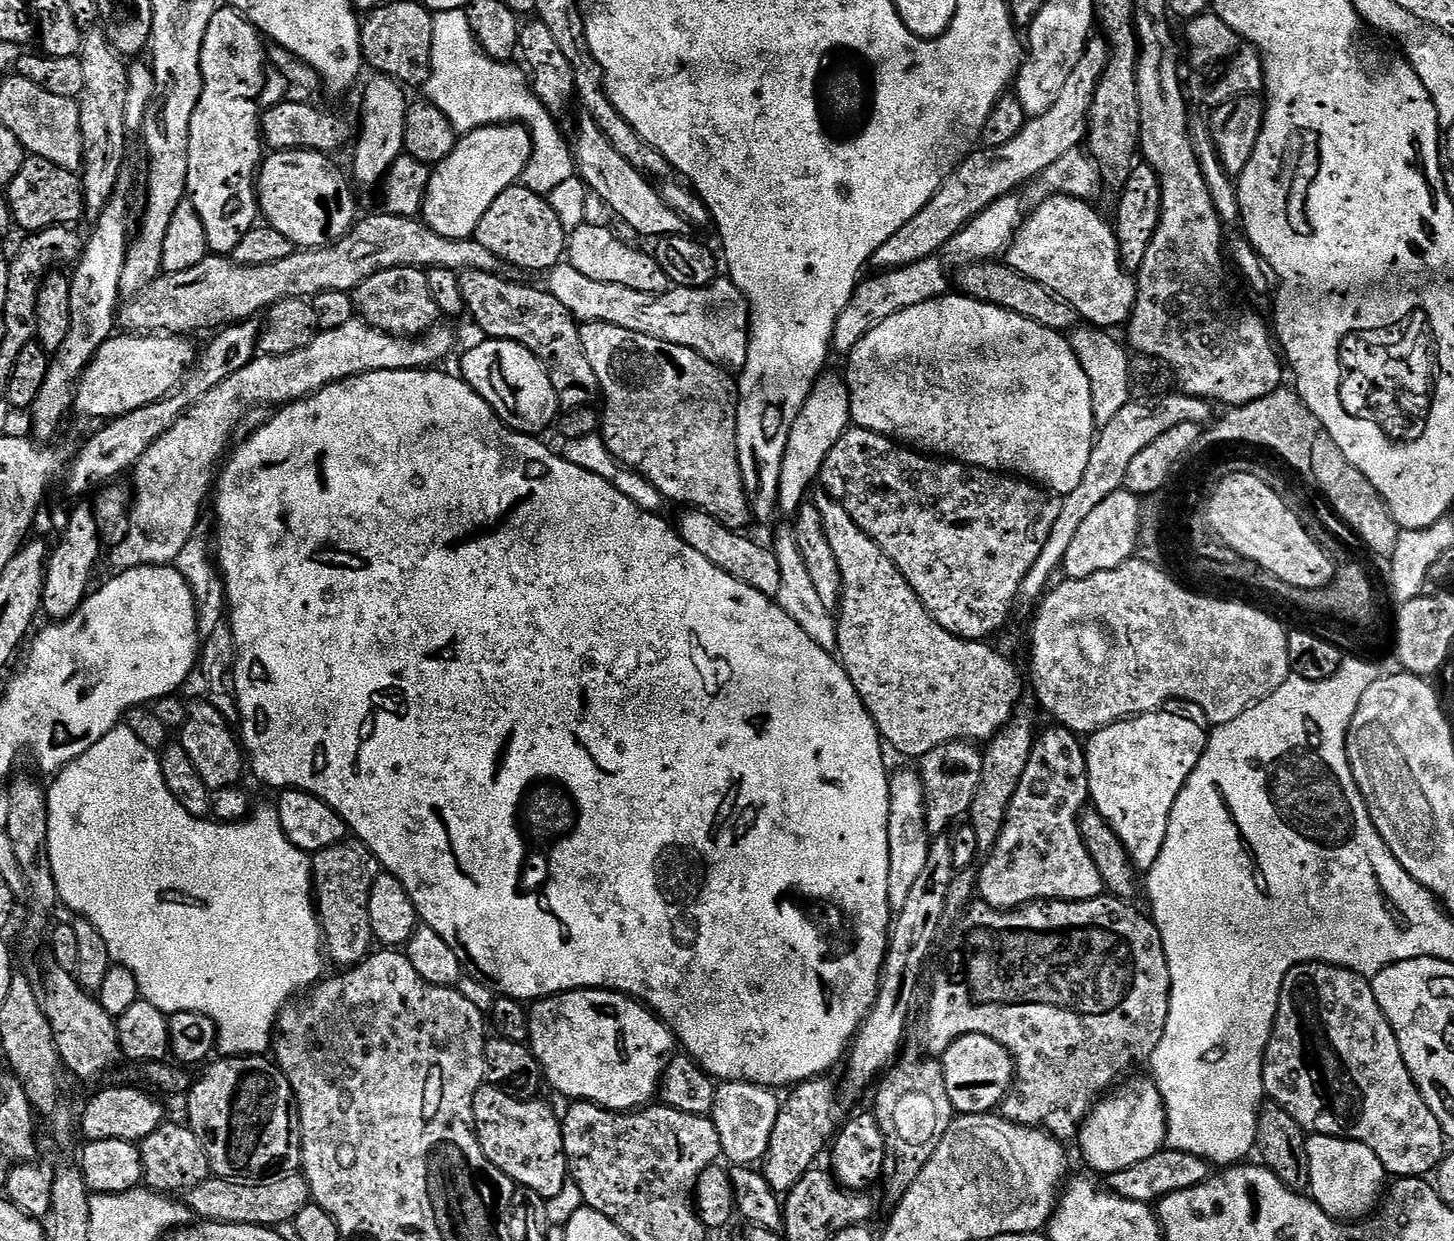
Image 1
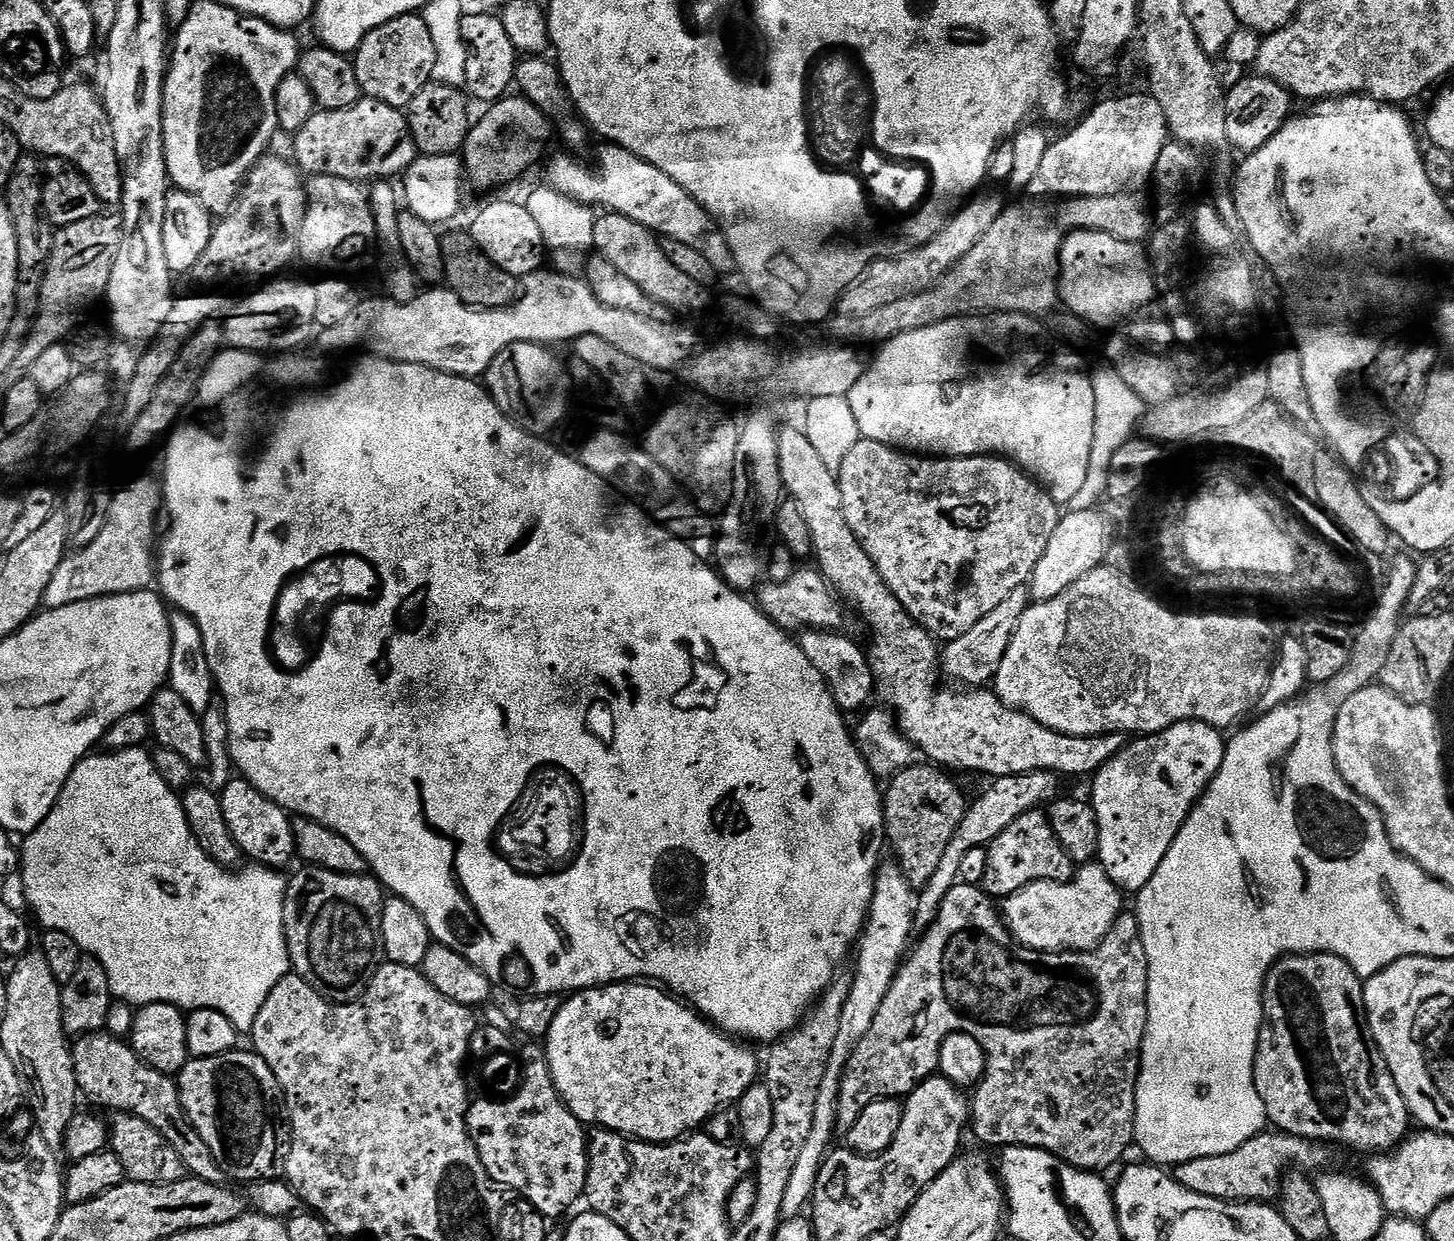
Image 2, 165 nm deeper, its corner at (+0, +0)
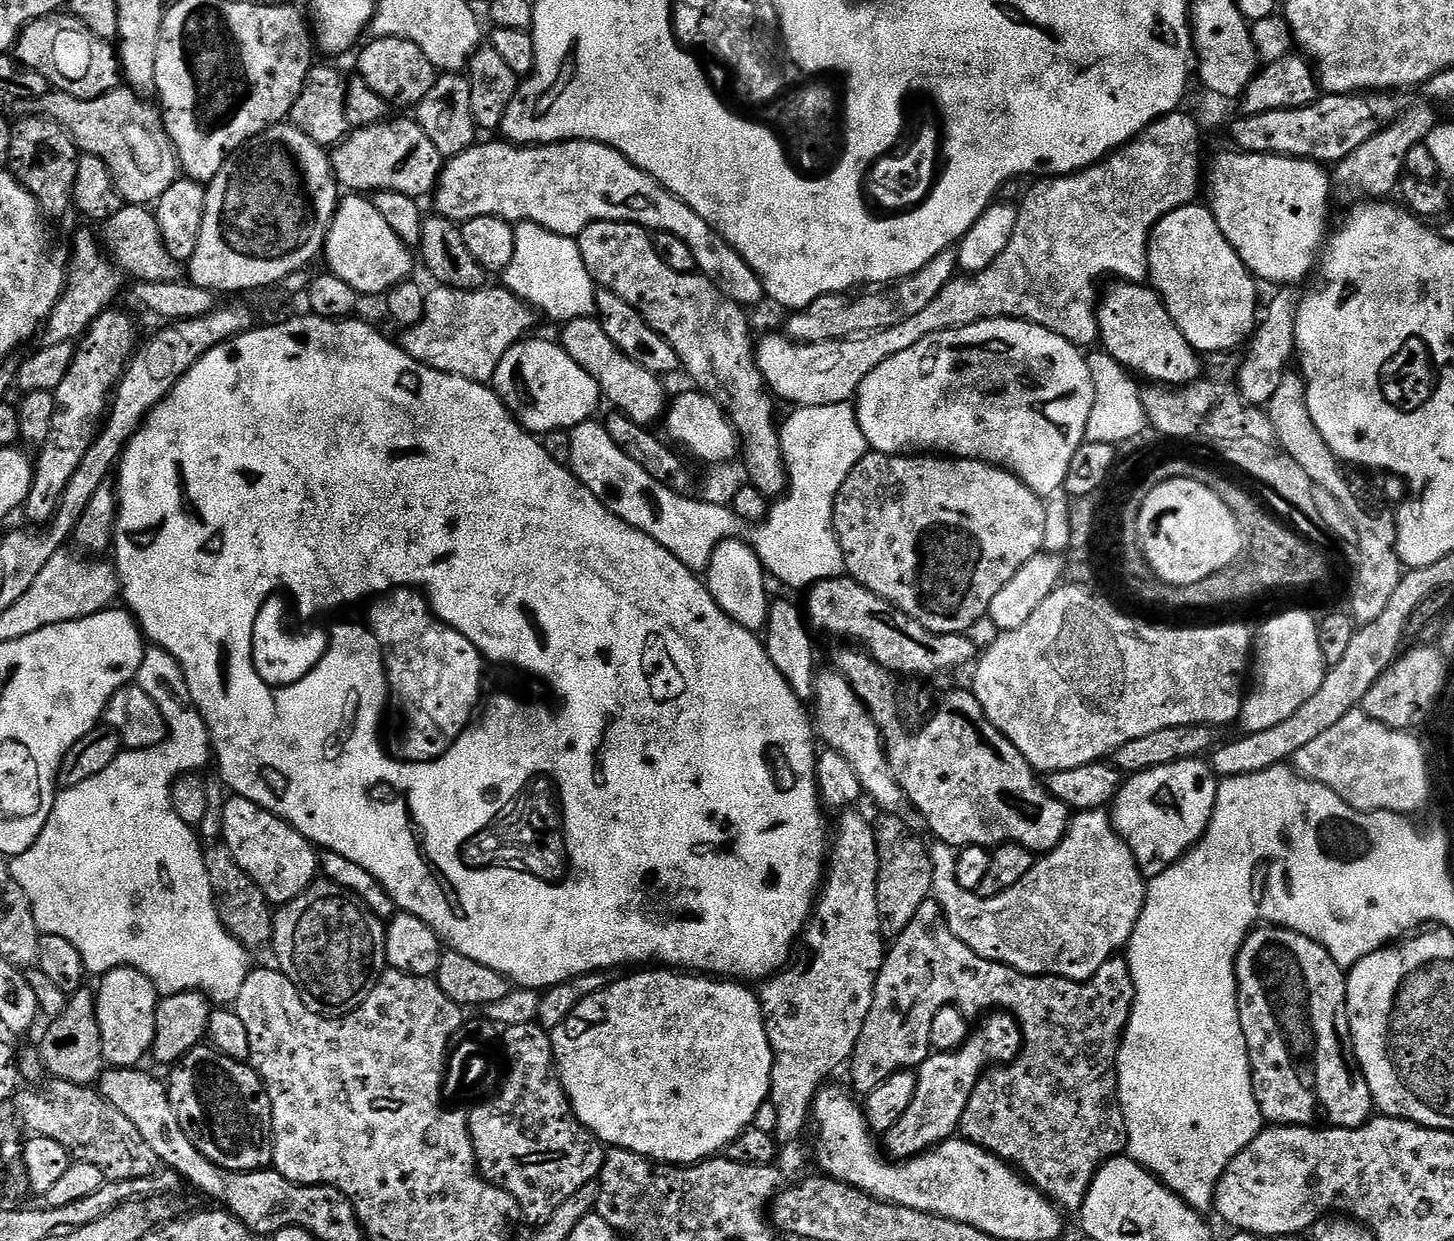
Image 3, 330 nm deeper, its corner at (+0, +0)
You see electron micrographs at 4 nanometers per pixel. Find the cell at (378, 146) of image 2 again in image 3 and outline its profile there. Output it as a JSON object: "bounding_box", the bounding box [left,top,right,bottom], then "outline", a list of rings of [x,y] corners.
{"bounding_box":[331,118,446,198],"outline":[[[389,118],[383,124],[366,126],[349,131],[348,135],[331,149],[332,173],[341,189],[356,194],[375,194],[394,190],[407,196],[424,198],[435,189],[440,169],[446,160],[438,146],[426,138],[426,130],[415,119]]]}

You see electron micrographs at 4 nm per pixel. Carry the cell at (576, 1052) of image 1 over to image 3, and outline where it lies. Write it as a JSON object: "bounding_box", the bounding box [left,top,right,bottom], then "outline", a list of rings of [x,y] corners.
{"bounding_box":[551,970,772,1166],"outline":[[[636,970],[633,976],[628,976],[625,980],[613,979],[608,987],[600,992],[590,994],[590,998],[586,998],[578,1006],[574,1006],[574,1010],[570,1014],[570,1018],[566,1018],[566,1022],[562,1022],[562,1026],[551,1029],[552,1037],[552,1053],[556,1055],[556,1071],[560,1073],[560,1084],[564,1088],[568,1101],[572,1103],[572,1109],[581,1124],[605,1146],[612,1148],[621,1148],[622,1150],[630,1150],[639,1156],[645,1156],[647,1160],[651,1160],[657,1164],[674,1164],[677,1166],[687,1166],[690,1164],[700,1164],[703,1160],[711,1160],[719,1157],[730,1146],[730,1142],[734,1142],[746,1129],[753,1127],[755,1115],[761,1109],[764,1103],[770,1100],[772,1090],[772,1047],[766,1038],[766,1026],[764,1025],[764,1015],[760,1009],[760,997],[755,991],[751,992],[751,987],[745,986],[740,982],[733,982],[728,978],[713,978],[708,974],[685,974],[680,970]]]}

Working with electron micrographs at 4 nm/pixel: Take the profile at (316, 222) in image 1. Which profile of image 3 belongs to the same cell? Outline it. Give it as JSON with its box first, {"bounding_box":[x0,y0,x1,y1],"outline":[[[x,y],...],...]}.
{"bounding_box":[322,194,412,297],"outline":[[[348,194],[341,199],[324,240],[322,260],[328,263],[325,264],[327,271],[354,286],[361,297],[383,297],[391,288],[405,283],[411,277],[408,275],[412,272],[412,256],[402,238],[390,230],[386,218],[378,214],[367,195]]]}

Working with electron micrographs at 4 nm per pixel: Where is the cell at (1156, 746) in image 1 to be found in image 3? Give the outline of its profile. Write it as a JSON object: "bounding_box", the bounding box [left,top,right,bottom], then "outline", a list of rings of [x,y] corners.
{"bounding_box":[1110,758,1218,878],"outline":[[[1204,758],[1179,760],[1145,772],[1134,772],[1121,783],[1120,792],[1110,805],[1112,824],[1116,827],[1116,833],[1126,842],[1126,846],[1130,846],[1145,877],[1151,878],[1165,872],[1203,838],[1214,814],[1217,787],[1218,777],[1212,771],[1211,763]]]}

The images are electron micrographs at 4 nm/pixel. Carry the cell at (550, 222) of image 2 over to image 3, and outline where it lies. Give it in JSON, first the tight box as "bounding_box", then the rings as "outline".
{"bounding_box":[502,222,598,326],"outline":[[[520,222],[515,225],[514,262],[506,266],[502,274],[503,287],[523,300],[529,308],[540,312],[548,320],[553,320],[556,326],[563,326],[587,316],[596,316],[596,294],[598,285],[593,280],[590,270],[586,270],[586,262],[582,262],[582,250],[573,237],[554,234],[534,222]]]}

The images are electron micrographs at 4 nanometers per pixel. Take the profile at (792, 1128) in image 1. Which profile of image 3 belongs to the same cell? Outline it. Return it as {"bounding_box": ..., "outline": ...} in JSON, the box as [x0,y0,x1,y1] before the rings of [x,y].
{"bounding_box":[852,898,1136,1213],"outline":[[[932,898],[918,906],[918,914],[914,914],[910,926],[895,937],[893,944],[896,945],[887,949],[884,964],[876,975],[870,1014],[852,1051],[853,1086],[860,1094],[867,1094],[896,1072],[923,1064],[933,1051],[930,1026],[940,1008],[957,1008],[969,1018],[993,1010],[1009,1012],[1020,1024],[1024,1048],[1012,1064],[993,1067],[980,1077],[976,1094],[970,1098],[960,1119],[959,1135],[1019,1170],[1057,1208],[1065,1213],[1079,1213],[1097,1170],[1128,1147],[1128,1131],[1116,1091],[1116,1059],[1136,997],[1127,959],[1120,954],[1113,956],[1089,980],[1027,976],[974,954],[970,946],[950,931],[943,910]]]}

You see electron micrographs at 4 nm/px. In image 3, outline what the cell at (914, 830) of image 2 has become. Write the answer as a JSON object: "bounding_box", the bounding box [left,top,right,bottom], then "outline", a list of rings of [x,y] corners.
{"bounding_box":[875,814,932,938],"outline":[[[896,814],[881,815],[880,824],[875,825],[876,845],[880,859],[880,873],[876,889],[878,890],[878,914],[880,929],[885,937],[895,938],[910,926],[918,906],[922,906],[932,896],[932,862],[926,851],[926,844],[908,836],[904,824]]]}

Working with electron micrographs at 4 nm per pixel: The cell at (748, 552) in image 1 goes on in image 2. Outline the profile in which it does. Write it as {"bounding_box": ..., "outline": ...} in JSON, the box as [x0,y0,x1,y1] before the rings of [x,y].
{"bounding_box":[754,567,845,634],"outline":[[[815,567],[796,570],[792,577],[784,582],[773,584],[764,582],[755,589],[754,600],[766,618],[770,618],[777,626],[784,629],[788,634],[799,634],[805,630],[819,630],[821,632],[831,632],[840,630],[844,624],[845,605],[839,596],[832,591],[832,585],[820,575]]]}

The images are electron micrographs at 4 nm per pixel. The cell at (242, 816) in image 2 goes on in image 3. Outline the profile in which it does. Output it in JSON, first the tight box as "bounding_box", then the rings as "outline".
{"bounding_box":[222,795,317,905],"outline":[[[229,795],[222,810],[222,830],[222,842],[234,854],[234,862],[254,878],[269,905],[290,903],[317,879],[317,849],[298,830],[262,806],[241,796]]]}

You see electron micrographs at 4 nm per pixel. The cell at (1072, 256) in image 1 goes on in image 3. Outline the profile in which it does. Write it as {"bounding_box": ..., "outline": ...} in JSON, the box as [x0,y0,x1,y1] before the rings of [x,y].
{"bounding_box":[1098,282,1201,386],"outline":[[[1116,282],[1113,285],[1109,292],[1103,293],[1098,305],[1098,340],[1103,351],[1114,357],[1129,372],[1141,372],[1148,382],[1183,386],[1201,379],[1201,357],[1190,346],[1190,342],[1186,342],[1184,330],[1174,326],[1156,289],[1147,283]]]}

